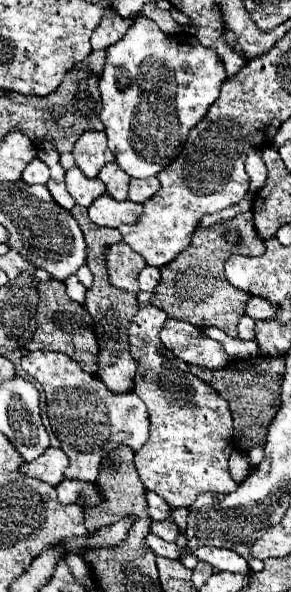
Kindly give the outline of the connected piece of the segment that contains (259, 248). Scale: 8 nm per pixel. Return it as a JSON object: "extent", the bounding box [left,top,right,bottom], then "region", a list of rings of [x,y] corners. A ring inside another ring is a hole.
{"extent":[152,211,266,337],"region":[[[252,211],[240,213],[230,221],[218,223],[210,229],[198,227],[192,243],[168,265],[162,267],[162,279],[154,289],[152,305],[160,307],[162,311],[168,313],[168,317],[174,319],[184,319],[196,327],[218,327],[230,337],[238,337],[238,319],[244,315],[246,301],[252,297],[248,291],[234,289],[226,277],[224,277],[224,263],[232,255],[248,255],[248,257],[258,257],[264,255],[266,247],[260,235],[256,233],[256,227],[252,223]],[[222,227],[234,227],[240,235],[240,243],[228,243],[220,237]]]}

